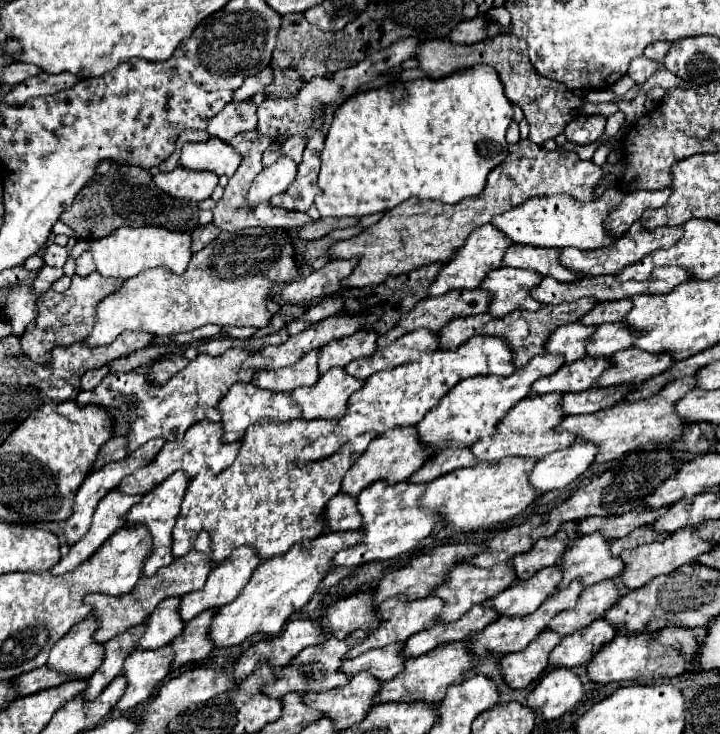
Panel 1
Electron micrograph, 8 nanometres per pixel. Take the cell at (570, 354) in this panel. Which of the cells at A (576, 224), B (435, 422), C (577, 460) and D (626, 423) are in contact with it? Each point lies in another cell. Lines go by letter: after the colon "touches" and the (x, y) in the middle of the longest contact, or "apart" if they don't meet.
A: apart
B: touches (557, 353)
C: apart
D: apart

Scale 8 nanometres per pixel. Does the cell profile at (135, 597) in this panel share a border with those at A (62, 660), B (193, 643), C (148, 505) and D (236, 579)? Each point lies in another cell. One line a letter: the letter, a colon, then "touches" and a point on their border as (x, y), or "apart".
A: touches (96, 630)
B: apart
C: touches (158, 570)
D: touches (203, 585)

